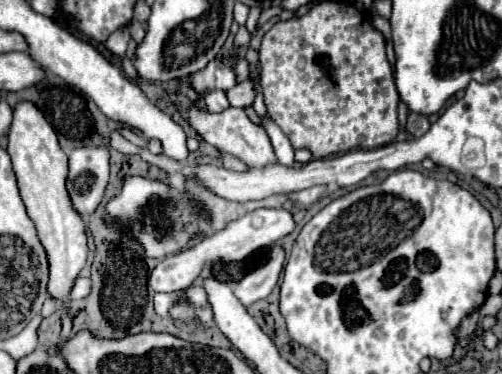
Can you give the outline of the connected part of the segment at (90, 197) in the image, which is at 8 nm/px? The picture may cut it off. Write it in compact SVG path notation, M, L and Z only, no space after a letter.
M79 147L69 155L67 191L73 207L85 215L99 205L105 185L109 181L109 149L107 147Z

